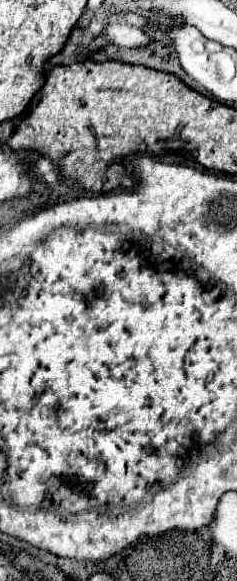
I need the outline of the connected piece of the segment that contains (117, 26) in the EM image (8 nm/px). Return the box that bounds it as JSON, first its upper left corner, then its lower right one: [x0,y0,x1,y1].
[102,22,152,48]

